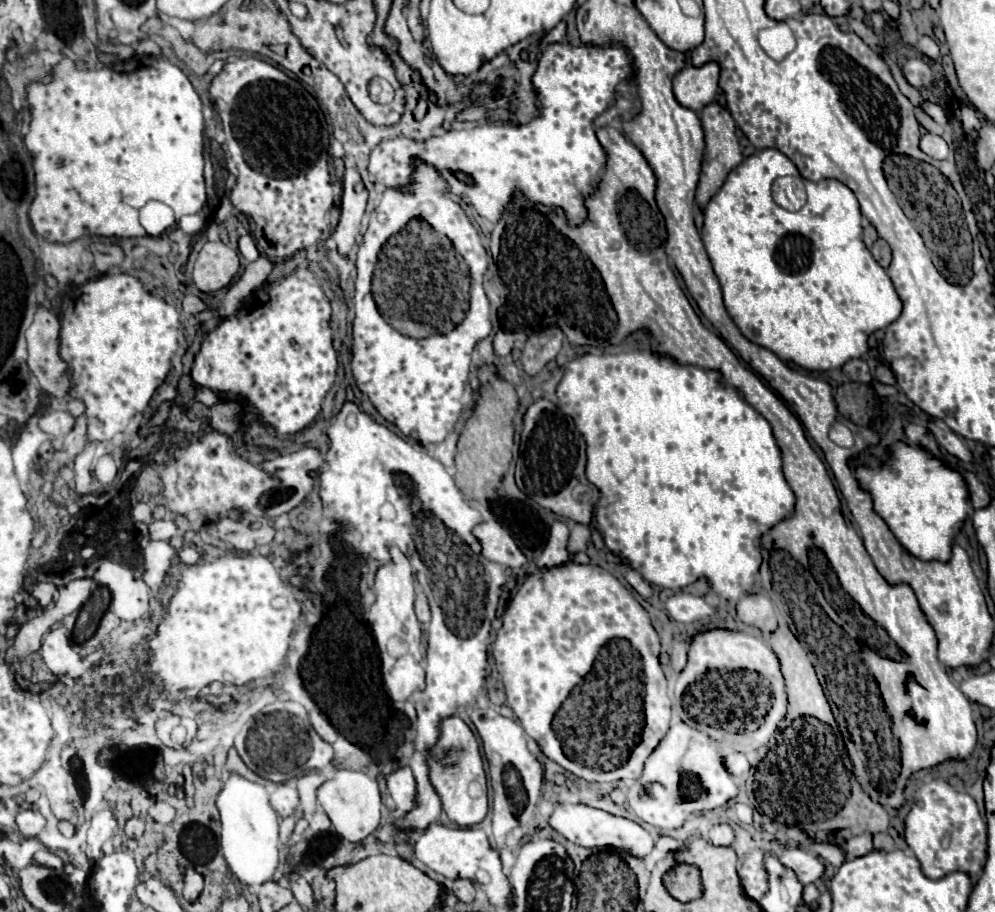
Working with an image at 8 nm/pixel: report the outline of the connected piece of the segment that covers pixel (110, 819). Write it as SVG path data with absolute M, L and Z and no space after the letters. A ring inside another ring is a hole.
M102 810L96 818L92 818L88 834L86 834L86 844L104 844L116 828L114 814L110 810Z

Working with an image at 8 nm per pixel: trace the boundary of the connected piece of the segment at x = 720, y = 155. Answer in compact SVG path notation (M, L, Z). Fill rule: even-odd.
M708 104L706 108L702 108L700 120L702 120L702 128L704 128L706 148L704 148L700 182L698 182L698 190L696 190L696 202L698 202L700 208L704 208L708 204L708 200L724 184L728 172L742 162L742 152L740 152L740 144L738 144L738 138L736 138L736 132L734 132L736 124L734 124L734 120L732 120L732 116L726 108L722 108L720 104Z

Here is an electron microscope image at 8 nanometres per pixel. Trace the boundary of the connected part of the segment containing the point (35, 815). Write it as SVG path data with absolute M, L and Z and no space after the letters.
M20 810L16 814L16 826L20 834L26 838L36 836L44 828L44 824L46 824L46 818L38 810Z

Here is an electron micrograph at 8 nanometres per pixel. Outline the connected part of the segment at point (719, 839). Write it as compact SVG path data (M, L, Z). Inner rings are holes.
M727 824L712 828L708 837L714 846L730 846L734 842L734 832L732 832L732 828Z

